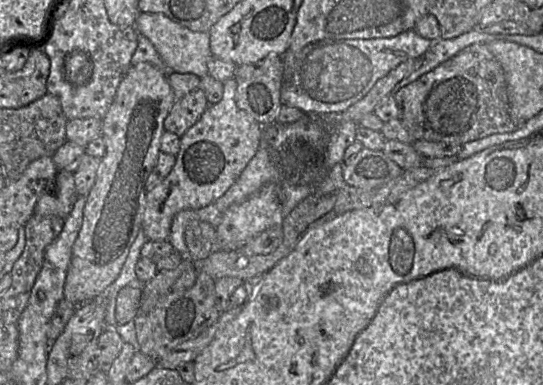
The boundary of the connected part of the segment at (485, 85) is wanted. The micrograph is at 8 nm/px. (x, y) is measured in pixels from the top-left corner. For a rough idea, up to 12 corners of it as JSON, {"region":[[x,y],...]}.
{"region":[[470,45],[392,96],[416,139],[524,125],[501,63]]}

